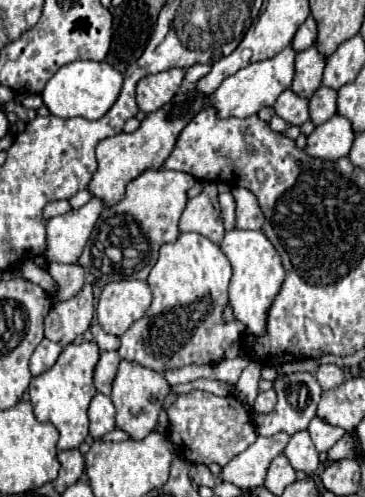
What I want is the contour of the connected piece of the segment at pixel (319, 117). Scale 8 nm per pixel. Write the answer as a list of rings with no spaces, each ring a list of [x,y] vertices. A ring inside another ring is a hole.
[[[320,85],[308,99],[308,113],[314,125],[326,123],[332,115],[336,115],[336,91]]]

